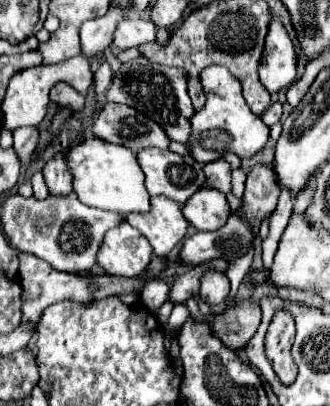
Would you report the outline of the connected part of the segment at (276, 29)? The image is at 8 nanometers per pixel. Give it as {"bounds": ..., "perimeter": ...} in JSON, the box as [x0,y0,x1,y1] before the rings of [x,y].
{"bounds":[259,17,297,93],"perimeter":[[[271,17],[269,21],[259,77],[269,93],[289,87],[297,77],[297,49],[279,17]]]}

